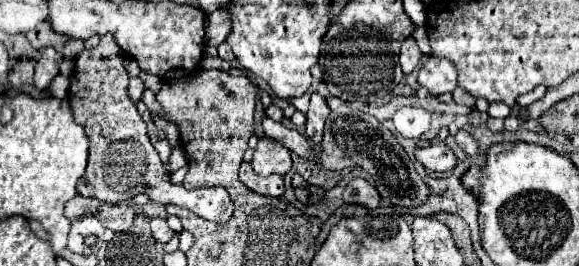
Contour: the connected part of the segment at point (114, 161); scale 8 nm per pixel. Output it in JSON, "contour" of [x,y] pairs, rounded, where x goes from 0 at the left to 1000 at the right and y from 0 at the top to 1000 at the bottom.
{"contour":[[[193,135],[173,143],[166,180],[145,180],[131,211],[117,376],[128,451],[145,474],[145,496],[155,526],[152,624],[131,692],[135,729],[190,767],[218,759],[235,729],[256,729],[259,752],[273,767],[304,767],[370,842],[390,842],[401,820],[404,767],[387,707],[370,699],[321,714],[318,699],[297,692],[290,677],[280,602],[256,519],[252,459],[238,429],[235,383],[221,361],[221,271],[214,256],[214,211],[218,203],[207,188]]]}

